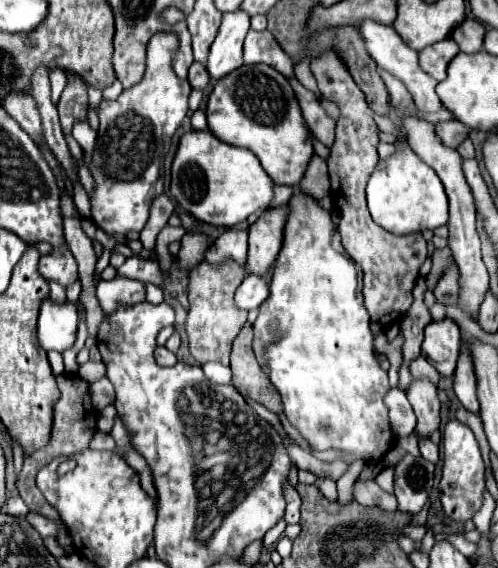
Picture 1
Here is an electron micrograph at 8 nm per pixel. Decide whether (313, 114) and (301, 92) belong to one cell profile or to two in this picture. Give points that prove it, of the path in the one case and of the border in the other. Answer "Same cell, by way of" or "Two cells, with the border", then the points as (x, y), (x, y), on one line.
Same cell, by way of (303, 103)

